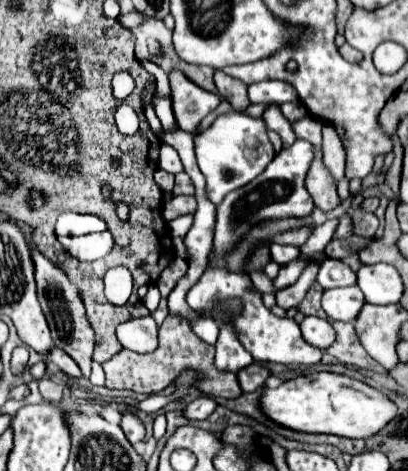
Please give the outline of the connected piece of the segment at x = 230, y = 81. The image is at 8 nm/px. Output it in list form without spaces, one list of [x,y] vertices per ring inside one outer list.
[[[215,71],[213,75],[215,79],[215,85],[217,85],[217,91],[221,93],[223,99],[227,99],[235,109],[245,109],[249,105],[249,99],[245,97],[245,91],[247,91],[247,85],[243,81],[237,81],[229,75],[225,75],[223,71]]]

